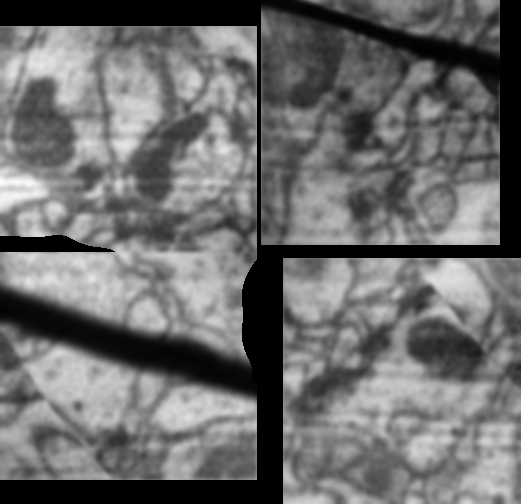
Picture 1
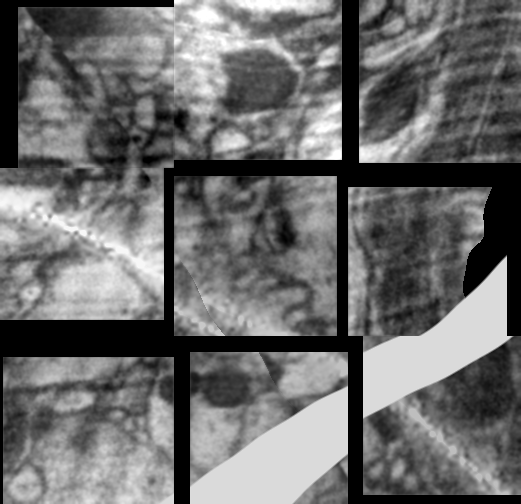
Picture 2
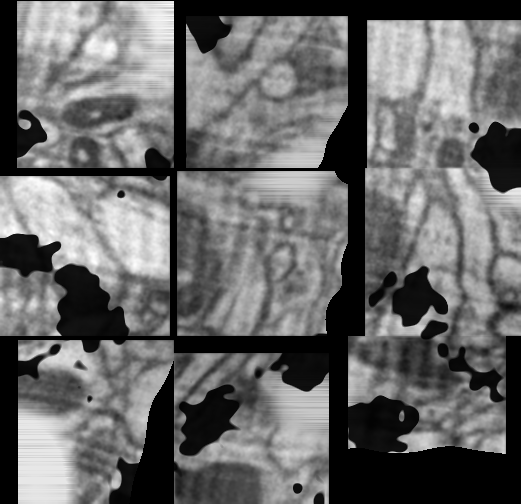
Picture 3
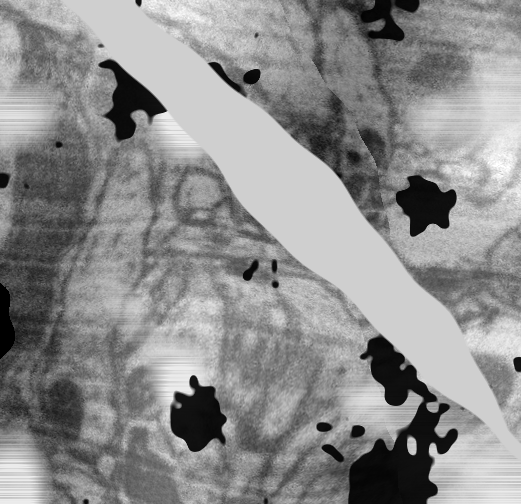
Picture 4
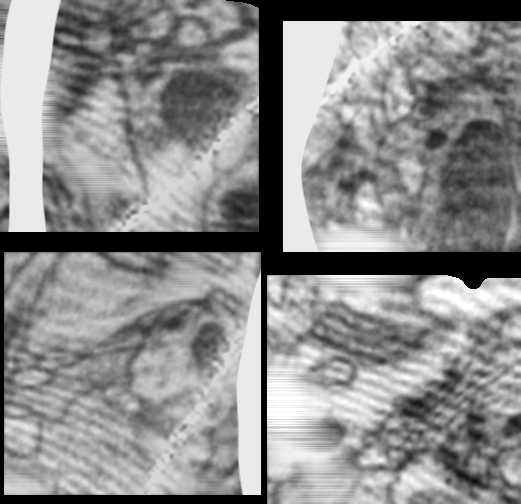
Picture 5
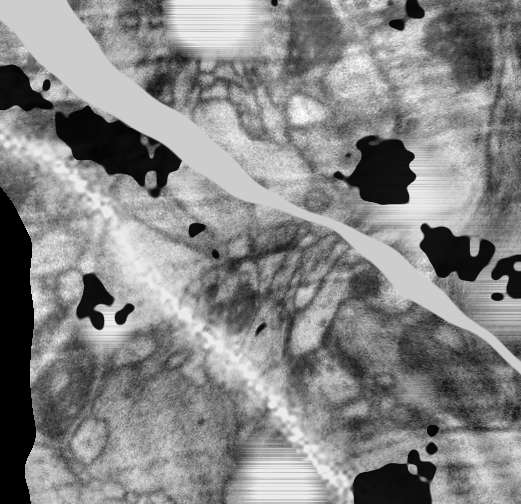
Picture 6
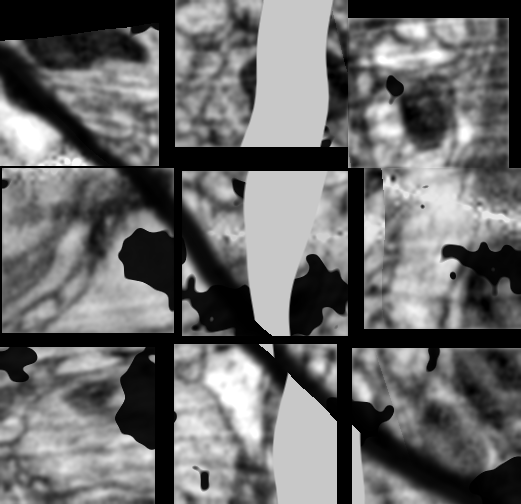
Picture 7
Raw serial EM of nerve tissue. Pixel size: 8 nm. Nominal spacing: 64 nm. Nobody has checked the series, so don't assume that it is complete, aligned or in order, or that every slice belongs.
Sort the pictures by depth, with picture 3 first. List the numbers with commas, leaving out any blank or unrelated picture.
3, 4, 7, 2, 6, 1, 5

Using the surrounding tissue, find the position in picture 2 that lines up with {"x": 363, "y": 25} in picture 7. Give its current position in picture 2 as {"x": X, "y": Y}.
{"x": 327, "y": 27}

